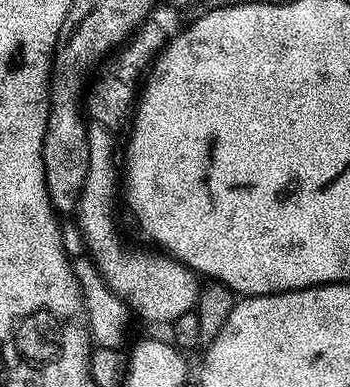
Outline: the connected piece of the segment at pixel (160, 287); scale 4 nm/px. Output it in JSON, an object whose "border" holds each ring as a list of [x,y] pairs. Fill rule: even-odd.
{"border":[[[93,122],[89,124],[87,146],[91,150],[91,166],[87,172],[87,182],[81,196],[79,217],[81,232],[85,235],[85,244],[90,253],[96,254],[98,269],[105,276],[111,290],[119,297],[133,296],[132,307],[139,309],[141,315],[149,320],[158,320],[168,325],[180,315],[194,311],[197,307],[197,296],[202,290],[198,273],[172,259],[136,260],[128,256],[124,248],[117,244],[117,228],[113,225],[113,186],[119,182],[119,168],[113,165],[114,133]],[[98,252],[98,253],[97,253]]]}

